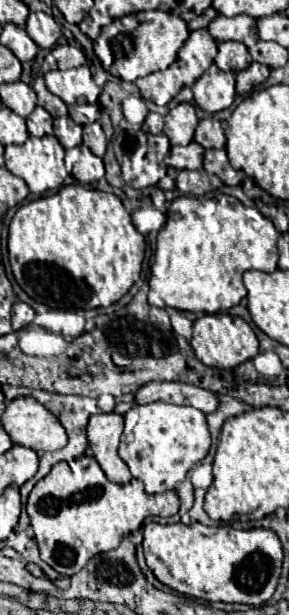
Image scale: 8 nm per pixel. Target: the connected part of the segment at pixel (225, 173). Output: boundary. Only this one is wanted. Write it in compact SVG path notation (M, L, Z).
M209 149L209 151L205 151L205 171L217 175L225 185L231 187L239 185L243 179L246 179L243 171L235 171L229 165L225 149Z

